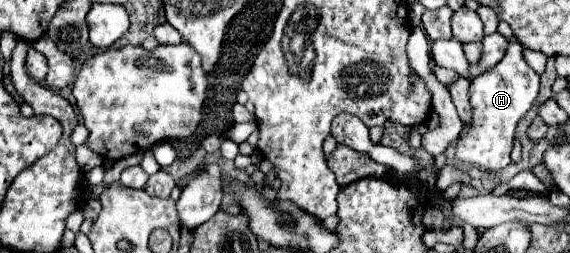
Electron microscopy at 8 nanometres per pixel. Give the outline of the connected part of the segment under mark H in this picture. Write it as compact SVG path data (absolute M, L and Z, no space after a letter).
M499 22L499 34L509 40L509 48L495 68L477 76L471 82L473 124L463 126L461 140L457 144L457 158L477 168L505 168L511 162L517 122L535 104L535 98L539 94L539 74L525 62L523 46L517 40L513 40L509 24Z

